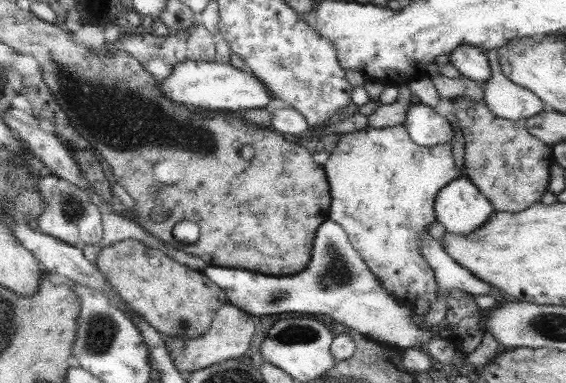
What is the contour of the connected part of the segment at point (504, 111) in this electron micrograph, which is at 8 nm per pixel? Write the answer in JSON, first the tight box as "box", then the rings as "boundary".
{"box":[482,50,544,122],"boundary":[[[499,50],[486,52],[491,78],[482,84],[485,105],[501,118],[522,122],[544,110],[542,100],[531,90],[511,82],[499,64]]]}

